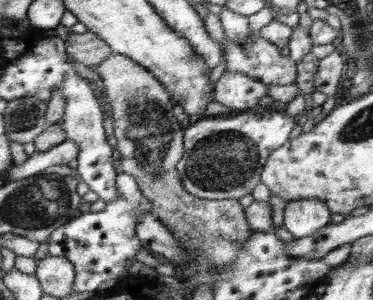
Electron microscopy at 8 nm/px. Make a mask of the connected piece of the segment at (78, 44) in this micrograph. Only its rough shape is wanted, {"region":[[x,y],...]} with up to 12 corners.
{"region":[[89,31],[72,32],[66,53],[88,67],[114,53]]}

